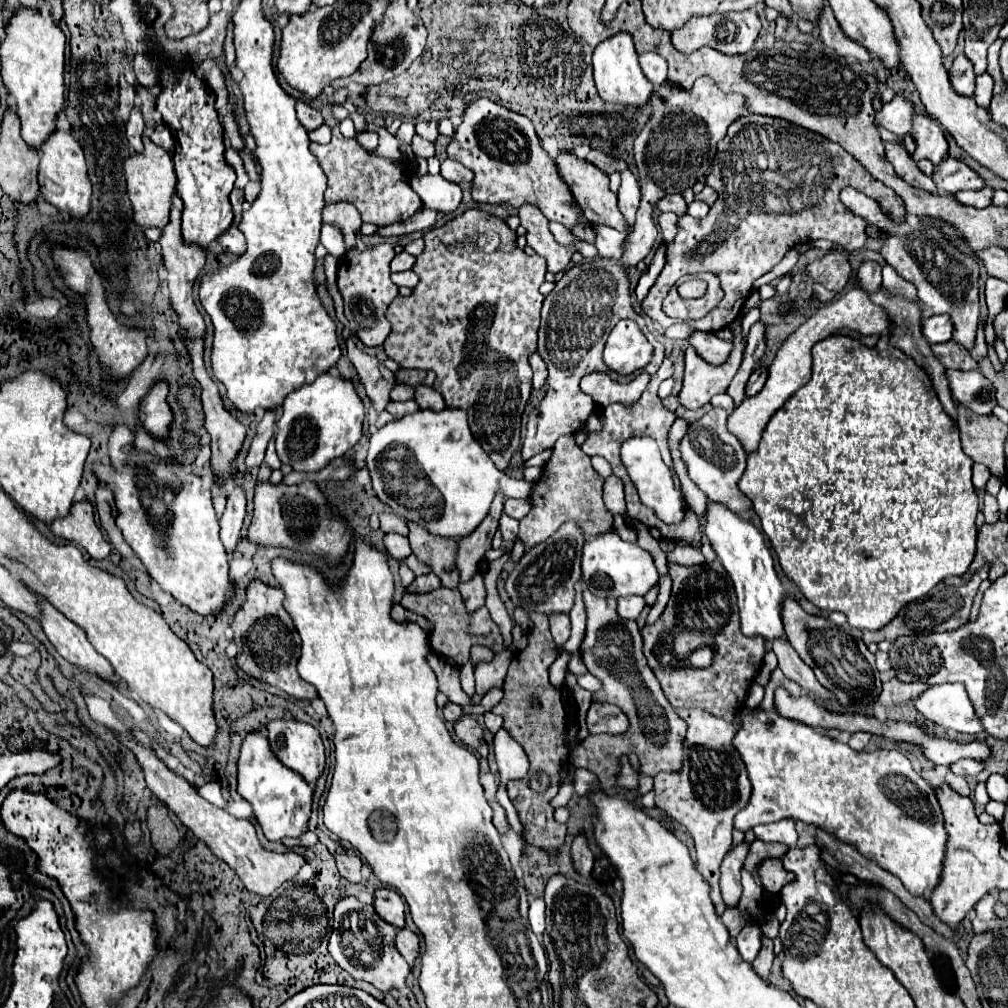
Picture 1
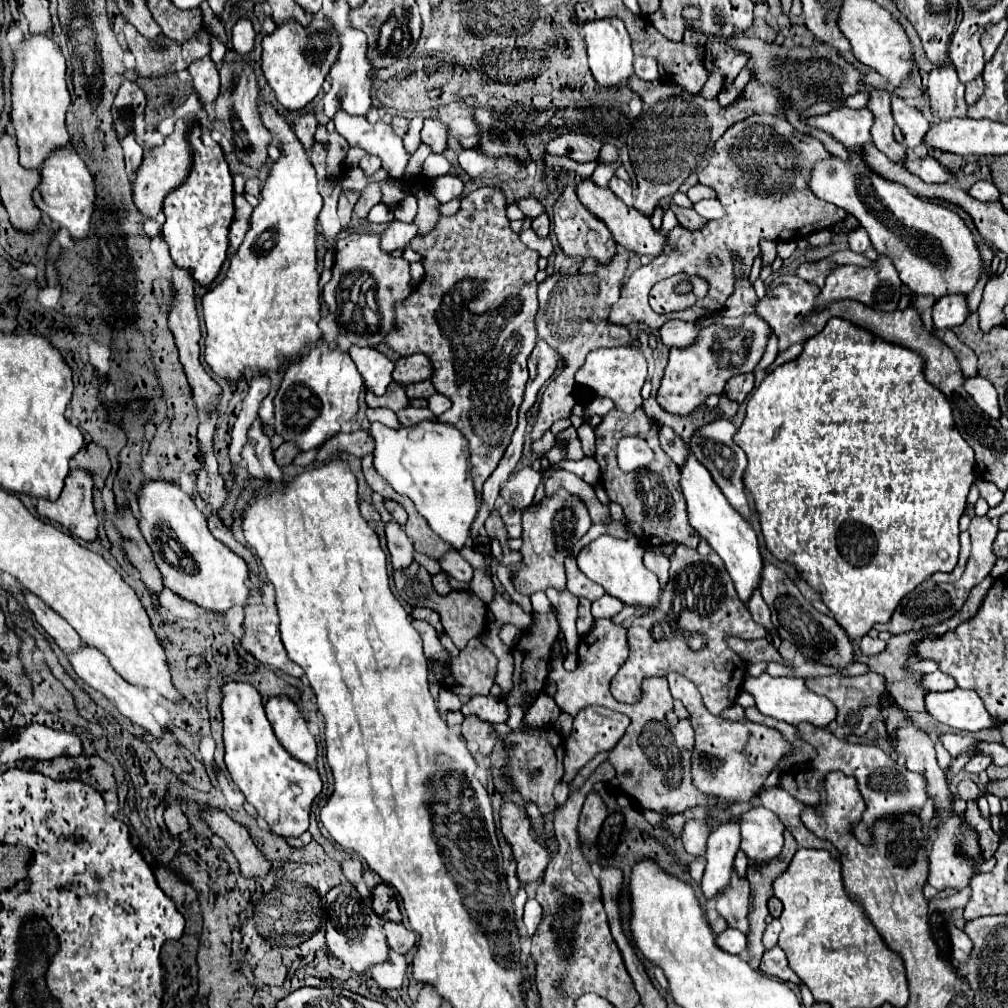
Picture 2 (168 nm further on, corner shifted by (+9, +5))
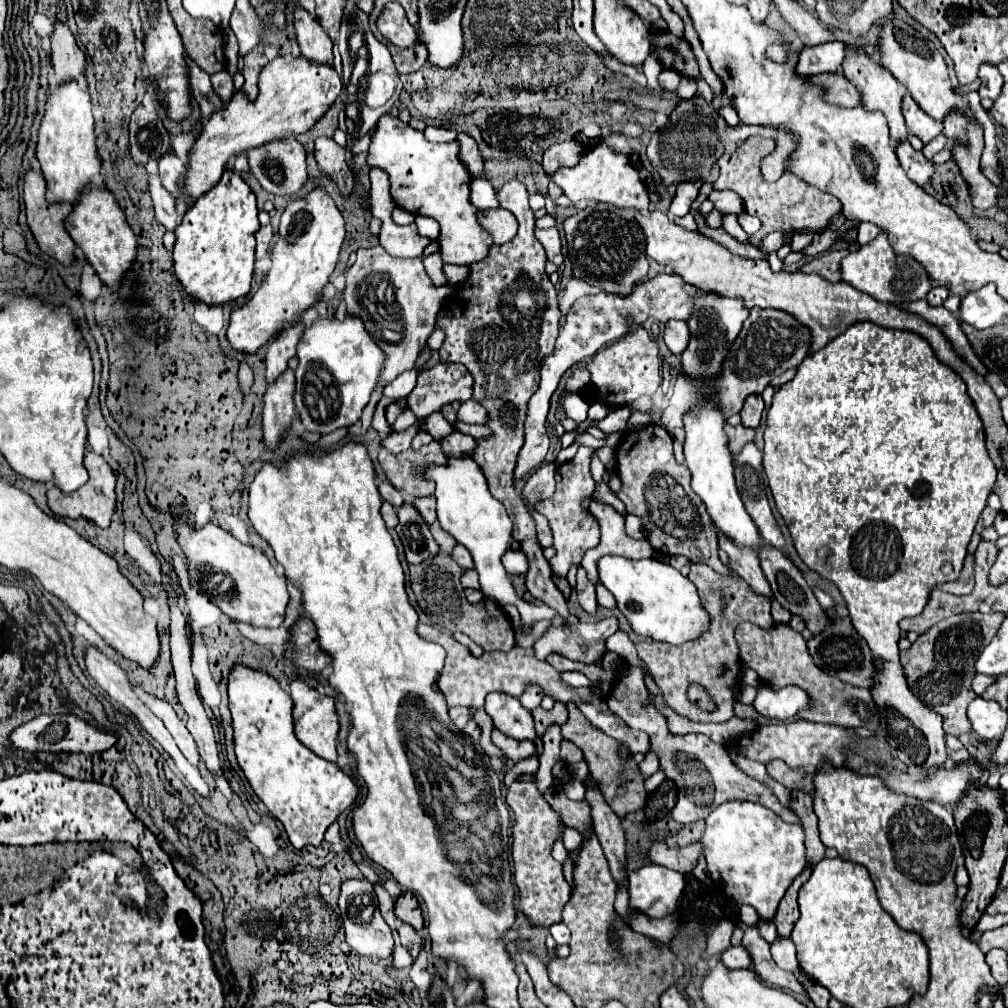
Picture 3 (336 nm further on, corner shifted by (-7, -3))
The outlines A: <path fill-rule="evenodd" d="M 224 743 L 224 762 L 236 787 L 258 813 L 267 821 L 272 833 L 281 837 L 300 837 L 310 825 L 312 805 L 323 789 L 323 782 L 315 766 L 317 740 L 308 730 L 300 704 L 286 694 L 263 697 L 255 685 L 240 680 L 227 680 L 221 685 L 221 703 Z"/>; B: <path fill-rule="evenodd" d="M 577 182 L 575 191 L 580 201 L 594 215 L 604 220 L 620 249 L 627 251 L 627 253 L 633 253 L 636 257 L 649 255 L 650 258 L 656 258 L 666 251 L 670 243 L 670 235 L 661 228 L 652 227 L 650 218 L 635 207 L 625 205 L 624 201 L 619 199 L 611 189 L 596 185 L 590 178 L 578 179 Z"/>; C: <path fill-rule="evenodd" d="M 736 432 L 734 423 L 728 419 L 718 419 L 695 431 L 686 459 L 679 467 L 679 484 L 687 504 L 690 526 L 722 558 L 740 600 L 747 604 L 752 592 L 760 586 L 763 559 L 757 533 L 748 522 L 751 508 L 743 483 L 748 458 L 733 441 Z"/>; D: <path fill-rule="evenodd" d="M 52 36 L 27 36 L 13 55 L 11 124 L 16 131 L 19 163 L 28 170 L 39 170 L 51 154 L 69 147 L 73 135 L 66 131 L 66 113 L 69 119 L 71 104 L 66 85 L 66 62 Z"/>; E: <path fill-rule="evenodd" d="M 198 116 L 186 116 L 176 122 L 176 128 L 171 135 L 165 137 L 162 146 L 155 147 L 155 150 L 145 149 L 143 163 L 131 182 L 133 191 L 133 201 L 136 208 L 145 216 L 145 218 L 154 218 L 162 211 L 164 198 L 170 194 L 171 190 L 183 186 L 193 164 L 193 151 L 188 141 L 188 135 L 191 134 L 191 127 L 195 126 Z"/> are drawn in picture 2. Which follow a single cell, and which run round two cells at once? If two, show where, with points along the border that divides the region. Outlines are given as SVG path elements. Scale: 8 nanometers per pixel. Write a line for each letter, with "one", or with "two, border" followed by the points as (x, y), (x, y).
A: two, border (265, 699), (265, 715), (277, 740), (293, 756), (302, 762), (314, 766)
B: one
C: two, border (689, 451), (707, 468), (713, 481), (727, 501), (747, 520)
D: one
E: one

